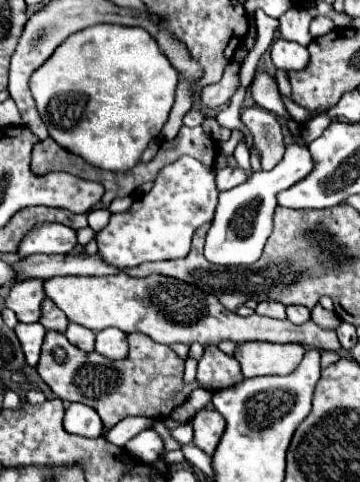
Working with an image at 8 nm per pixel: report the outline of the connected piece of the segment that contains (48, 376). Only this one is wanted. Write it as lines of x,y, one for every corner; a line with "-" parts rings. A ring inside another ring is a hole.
49,331
41,347
41,359
37,363
37,373
51,387
51,391
63,401
79,401
93,407
101,421
103,431
107,433
121,419
129,415
165,419
173,413
175,407
183,405
191,391
201,389
203,385
195,379
193,383
183,381
183,359
177,357
167,345
155,343
143,333
131,333
133,347
125,361
111,361
103,355
85,353
73,347
63,333

